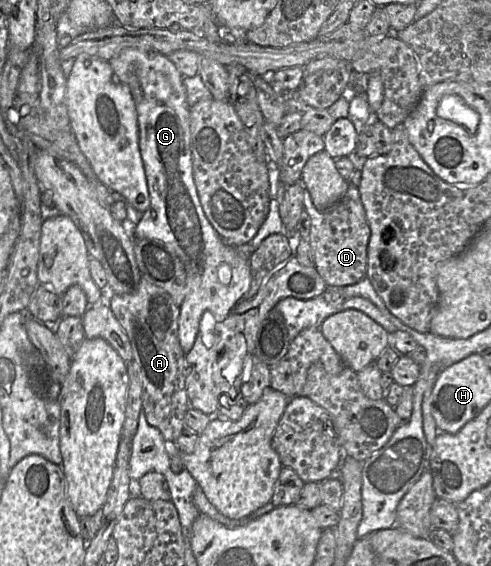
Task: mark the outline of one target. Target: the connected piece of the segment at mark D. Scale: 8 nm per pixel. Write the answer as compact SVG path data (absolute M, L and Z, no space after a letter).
M350 184L345 195L324 211L316 209L309 191L305 189L304 207L311 218L309 243L314 254L315 267L326 284L344 287L365 278L371 231L358 187Z

